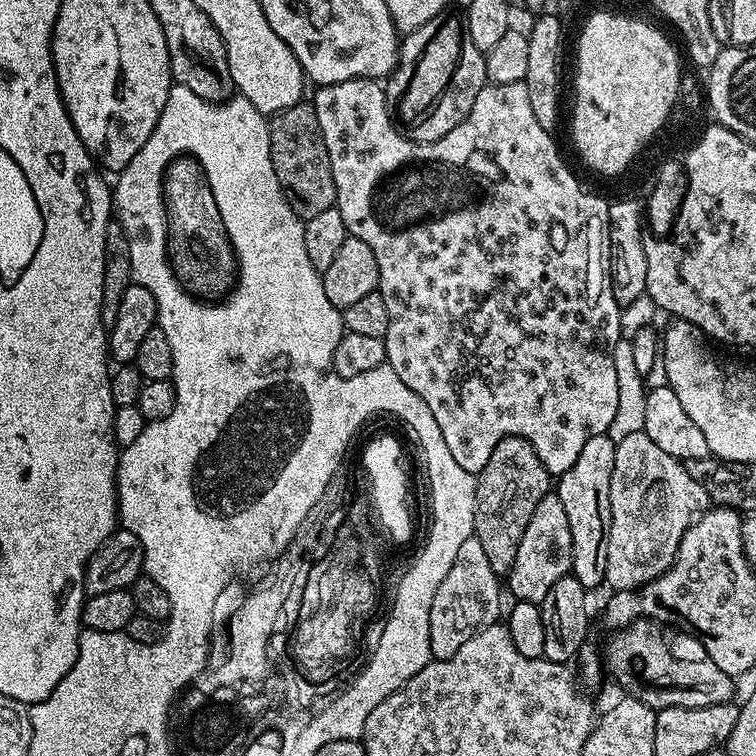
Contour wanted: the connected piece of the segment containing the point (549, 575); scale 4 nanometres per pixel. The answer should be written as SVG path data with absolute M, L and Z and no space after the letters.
M549 490L538 502L530 522L526 525L526 534L518 542L518 554L514 554L514 566L508 571L506 588L513 592L516 600L525 600L531 604L540 604L550 591L550 586L558 578L569 575L572 571L572 535L570 521L562 506L562 498L555 490Z

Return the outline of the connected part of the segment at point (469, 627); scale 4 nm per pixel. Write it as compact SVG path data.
M474 534L470 538L466 538L466 542L462 542L461 548L458 549L458 555L454 558L454 566L450 566L446 578L442 578L442 586L438 586L438 594L434 594L434 602L430 602L430 650L432 651L432 660L454 658L454 654L458 654L458 649L464 643L470 642L474 633L480 631L481 628L485 628L488 624L497 623L501 619L500 588L502 592L501 577L494 574L490 562L486 559L486 550L482 550L482 542L478 542L478 538Z

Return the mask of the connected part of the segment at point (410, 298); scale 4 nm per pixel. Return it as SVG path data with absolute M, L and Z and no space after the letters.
M347 80L322 84L315 89L316 113L322 138L326 142L326 154L330 154L330 170L334 174L336 203L334 207L342 214L349 236L362 238L378 262L378 289L386 310L390 310L390 326L384 335L386 346L386 364L426 402L430 414L438 422L442 442L450 450L450 455L458 461L462 470L478 474L490 462L494 446L507 436L521 436L542 458L546 470L553 477L574 466L582 446L590 438L607 433L610 422L614 422L614 413L618 411L618 373L614 371L612 347L622 339L620 332L620 312L622 306L614 302L608 277L608 206L609 201L587 192L580 180L568 169L560 148L556 145L556 136L542 130L534 110L530 110L528 86L522 84L490 84L474 98L470 114L450 134L434 142L418 142L408 139L407 135L394 123L388 103L384 101L384 88L376 80Z

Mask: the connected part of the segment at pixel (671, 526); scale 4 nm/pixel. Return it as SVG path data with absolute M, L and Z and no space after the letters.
M645 432L629 434L616 441L614 474L610 474L610 546L606 546L606 574L609 589L631 592L641 584L656 580L676 560L678 546L689 526L710 504L710 493L688 473L681 461L675 460L666 450L650 442Z

